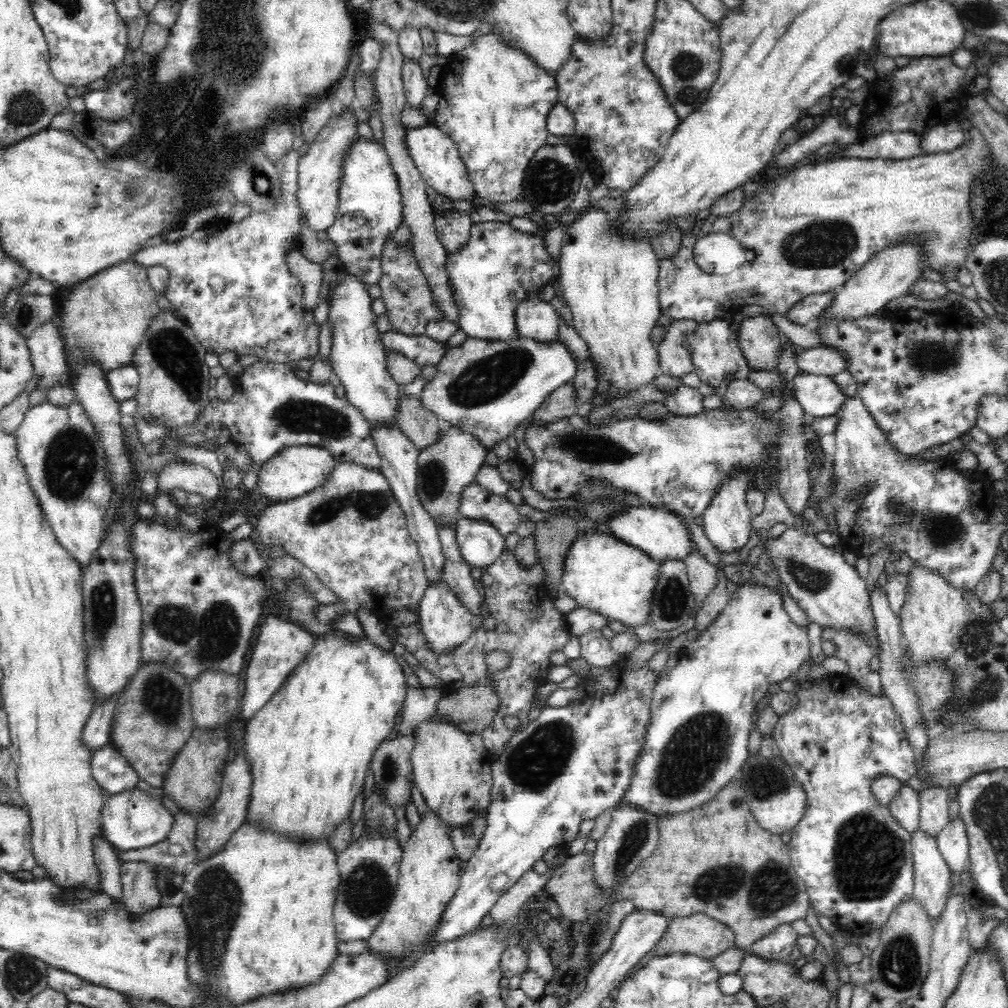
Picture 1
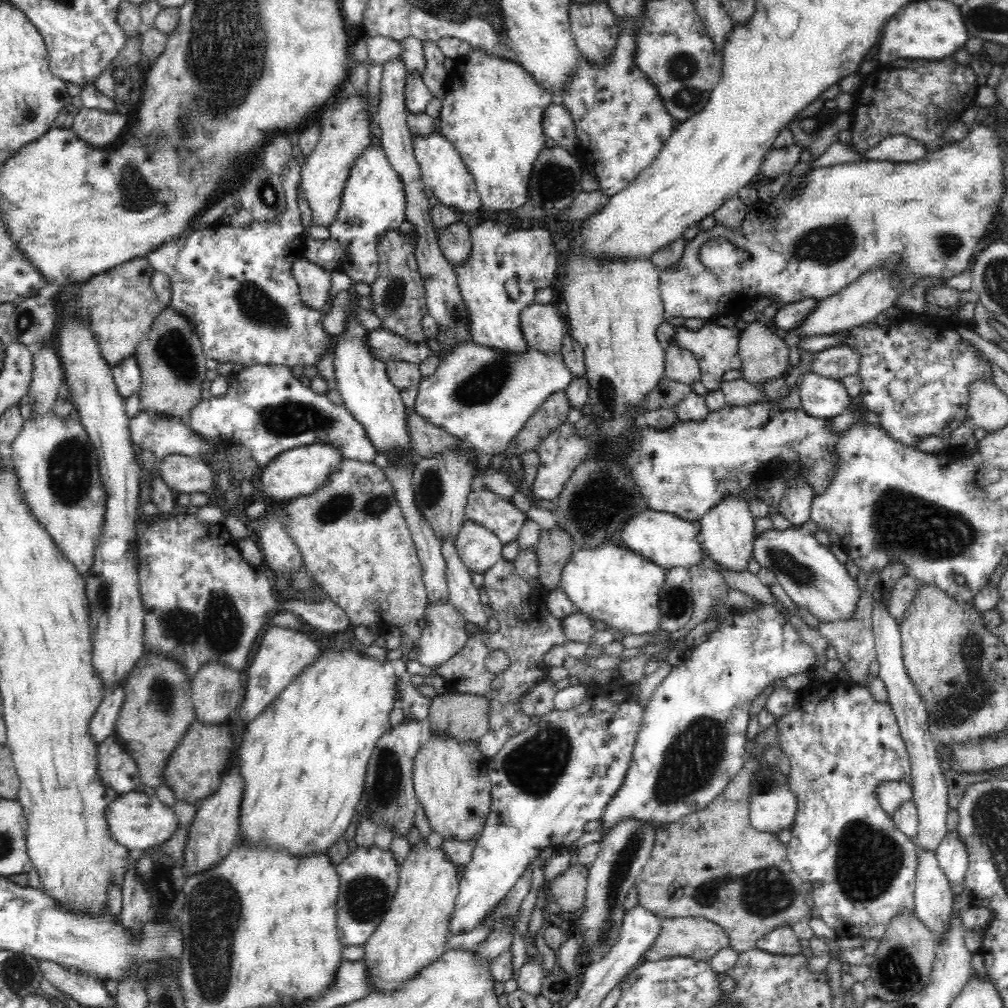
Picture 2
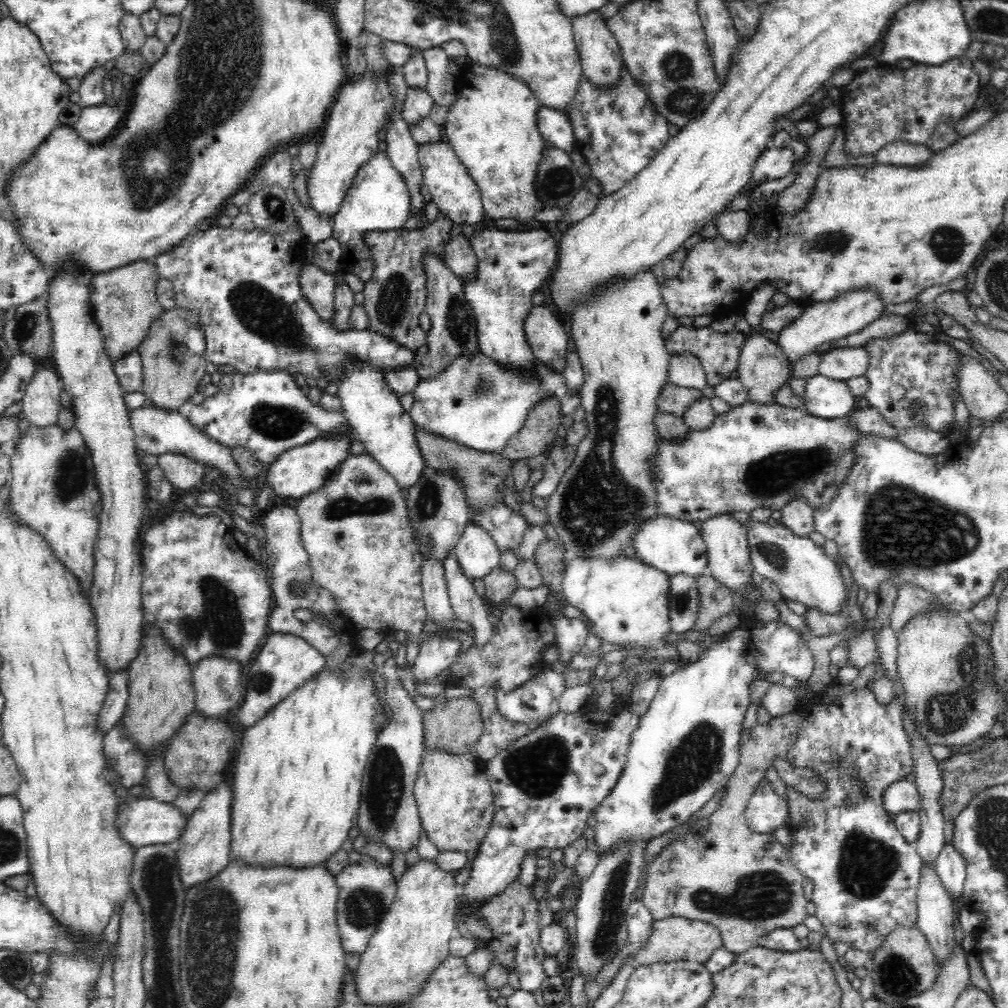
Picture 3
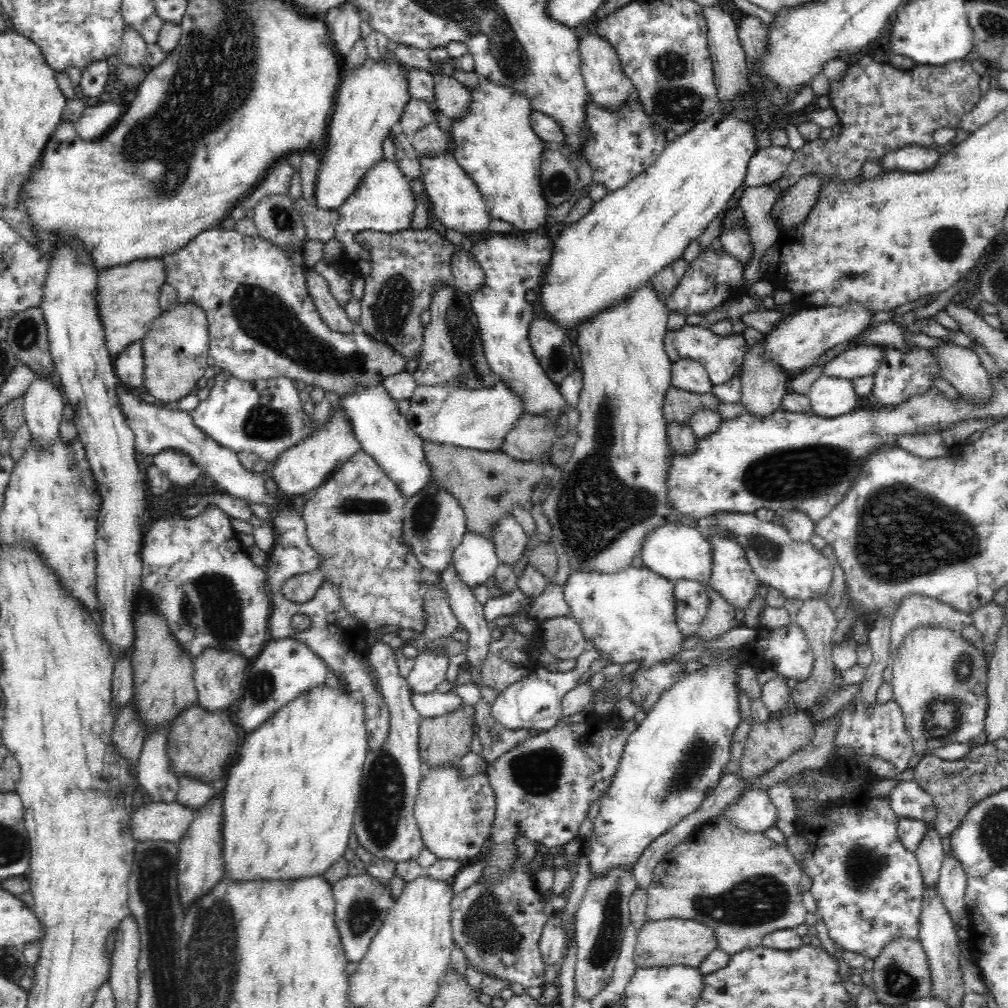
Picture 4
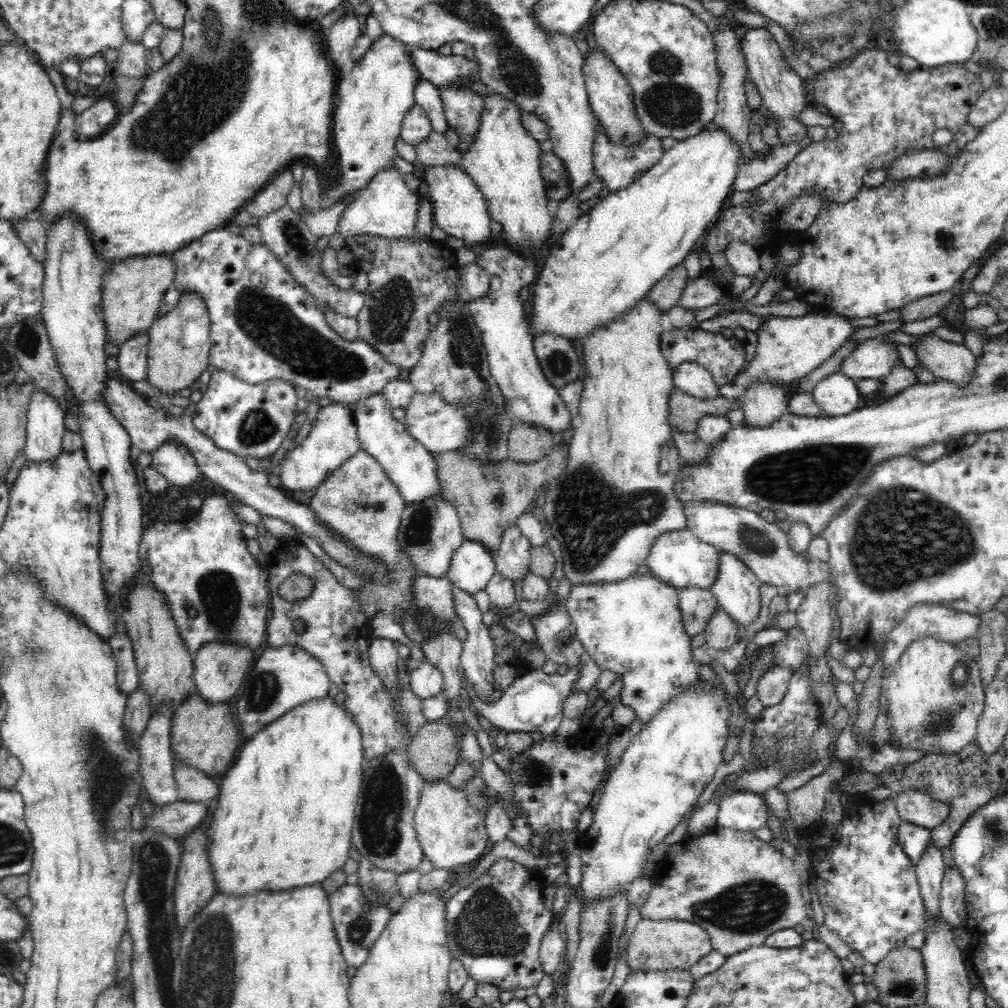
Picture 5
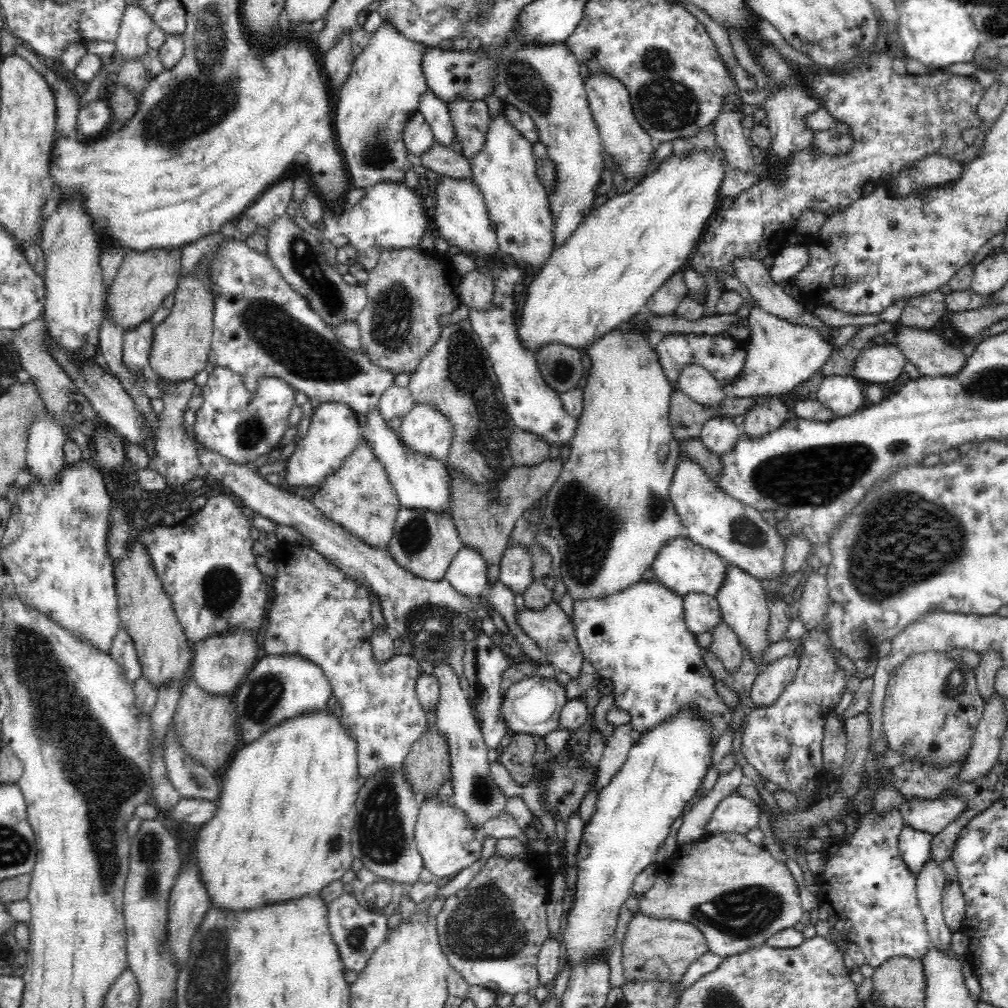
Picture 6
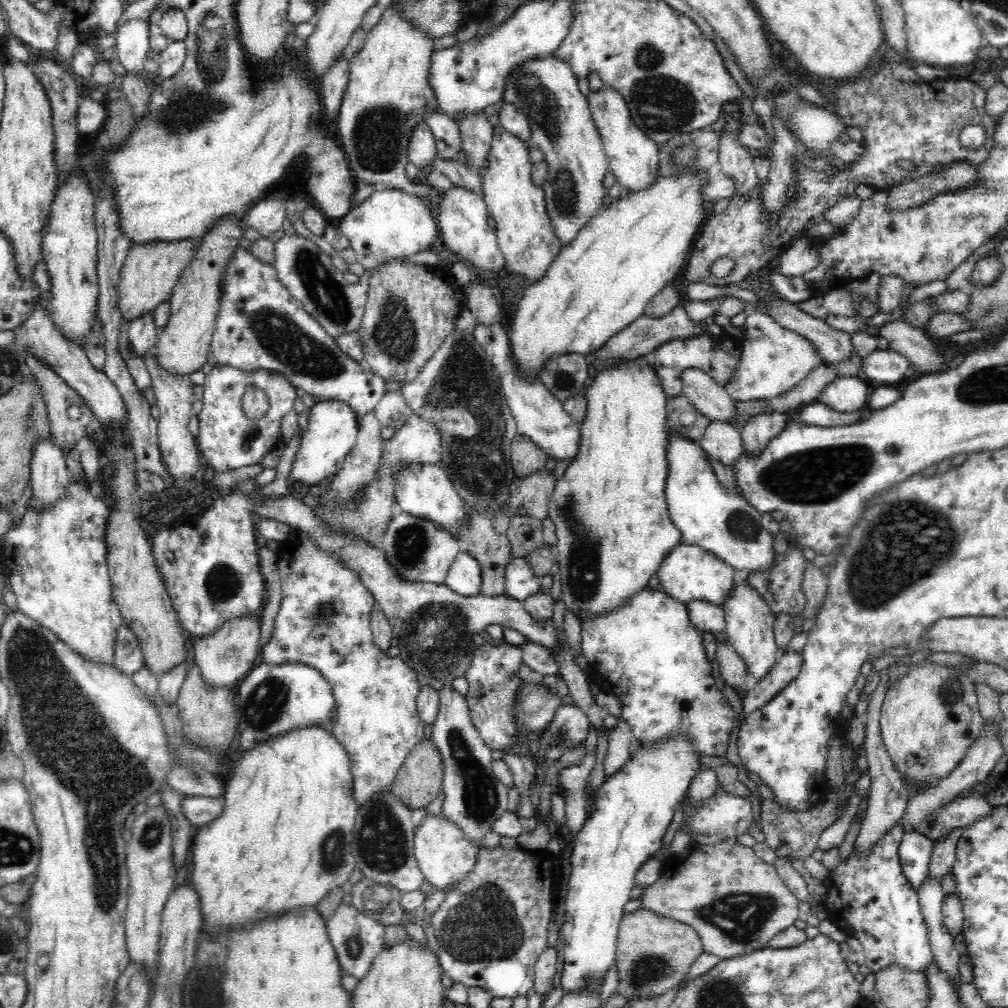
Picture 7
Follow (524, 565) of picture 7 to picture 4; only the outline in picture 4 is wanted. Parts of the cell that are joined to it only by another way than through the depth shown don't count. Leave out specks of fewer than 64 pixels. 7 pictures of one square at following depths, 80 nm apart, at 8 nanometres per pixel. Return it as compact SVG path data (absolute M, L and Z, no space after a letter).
M512 515L502 517L493 528L493 543L499 564L513 568L528 551L526 536L520 524Z

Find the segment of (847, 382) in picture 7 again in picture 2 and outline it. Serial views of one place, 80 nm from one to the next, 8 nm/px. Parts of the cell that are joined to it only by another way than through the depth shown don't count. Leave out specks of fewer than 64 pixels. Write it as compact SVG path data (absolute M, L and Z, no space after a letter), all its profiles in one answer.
M805 372L797 380L801 394L801 406L806 414L826 420L840 416L850 408L846 387L838 380Z

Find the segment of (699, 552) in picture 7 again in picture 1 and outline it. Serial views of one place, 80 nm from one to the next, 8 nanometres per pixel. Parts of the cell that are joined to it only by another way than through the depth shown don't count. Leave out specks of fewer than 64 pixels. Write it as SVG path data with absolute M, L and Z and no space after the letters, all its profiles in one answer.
M647 505L630 507L625 513L611 518L609 526L617 539L642 550L643 553L646 553L660 564L669 560L685 562L694 553L695 543L692 541L686 521L674 512L665 509L656 509Z

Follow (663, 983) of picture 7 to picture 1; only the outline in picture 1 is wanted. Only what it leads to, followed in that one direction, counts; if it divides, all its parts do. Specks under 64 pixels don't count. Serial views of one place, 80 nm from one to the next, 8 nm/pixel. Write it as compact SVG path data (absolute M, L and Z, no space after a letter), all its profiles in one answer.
M704 913L687 917L672 917L666 922L666 930L654 946L654 957L666 957L672 954L694 954L697 957L714 960L728 948L735 947L734 933L726 925Z

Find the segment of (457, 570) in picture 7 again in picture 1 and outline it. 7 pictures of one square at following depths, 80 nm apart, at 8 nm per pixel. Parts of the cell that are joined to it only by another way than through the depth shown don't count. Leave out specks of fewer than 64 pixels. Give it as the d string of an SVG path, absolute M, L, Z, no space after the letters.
M461 517L454 529L462 559L471 567L486 568L505 551L504 537L486 521Z

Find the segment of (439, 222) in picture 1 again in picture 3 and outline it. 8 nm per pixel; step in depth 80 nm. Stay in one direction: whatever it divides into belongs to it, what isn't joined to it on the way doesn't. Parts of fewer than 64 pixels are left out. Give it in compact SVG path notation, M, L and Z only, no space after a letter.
M462 235L452 237L445 248L444 263L460 279L462 286L478 276L478 258L471 244Z

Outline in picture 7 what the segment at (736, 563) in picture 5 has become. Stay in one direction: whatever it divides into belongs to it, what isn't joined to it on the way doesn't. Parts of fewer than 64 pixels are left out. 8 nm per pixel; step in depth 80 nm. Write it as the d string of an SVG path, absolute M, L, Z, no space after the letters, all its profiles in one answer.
M739 574L733 593L723 604L723 611L725 612L725 631L728 633L729 643L744 661L751 684L766 680L779 656L779 647L775 641L775 618L772 609L762 601L762 597L756 593L756 590L750 588L750 585L744 581L742 574Z

